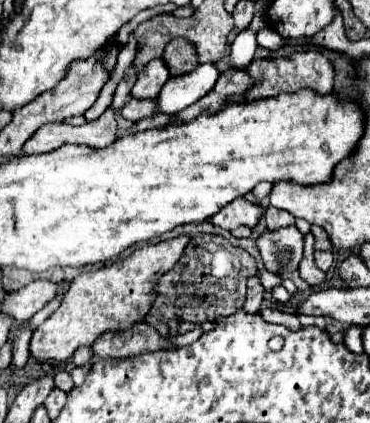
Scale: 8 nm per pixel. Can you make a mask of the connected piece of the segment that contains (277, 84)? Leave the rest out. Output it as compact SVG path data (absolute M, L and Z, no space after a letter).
M315 49L291 53L291 57L279 57L275 61L253 59L251 65L247 67L247 71L251 77L257 79L257 83L247 91L245 99L261 99L261 97L273 97L279 93L295 93L305 87L311 87L313 91L319 91L321 95L325 95L325 93L333 91L333 83L335 83L333 63Z

